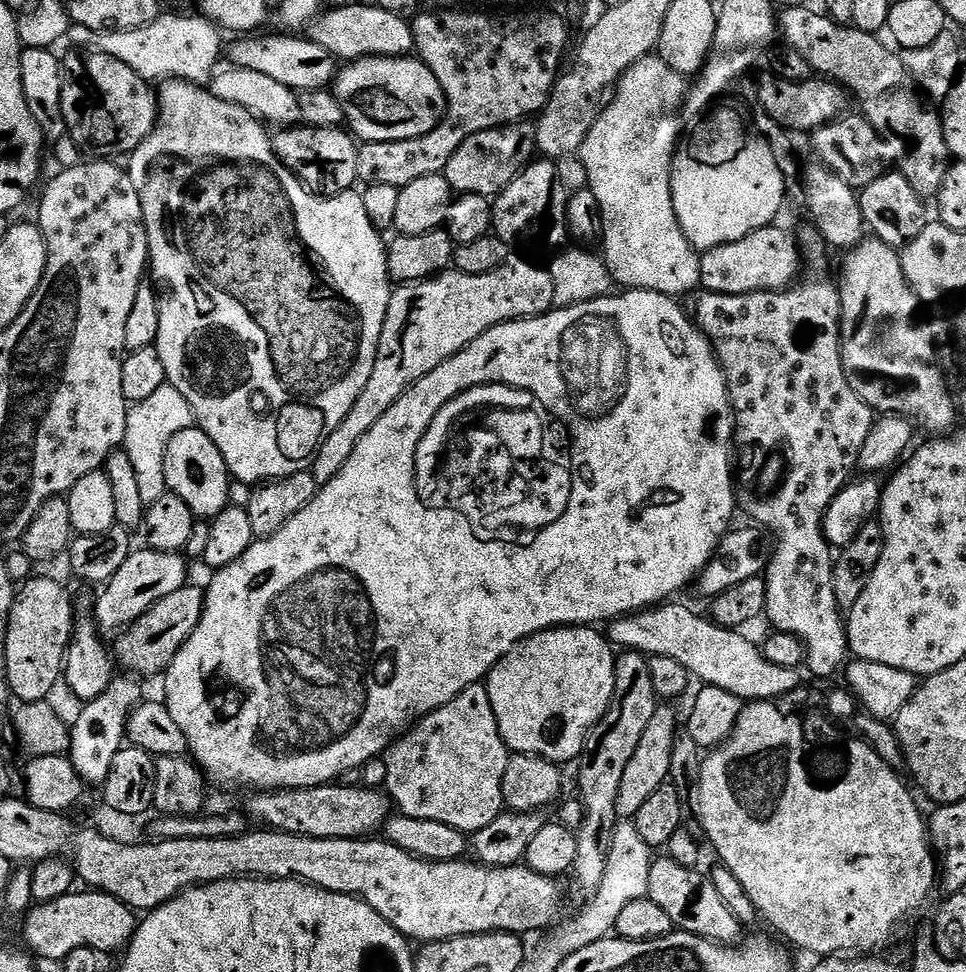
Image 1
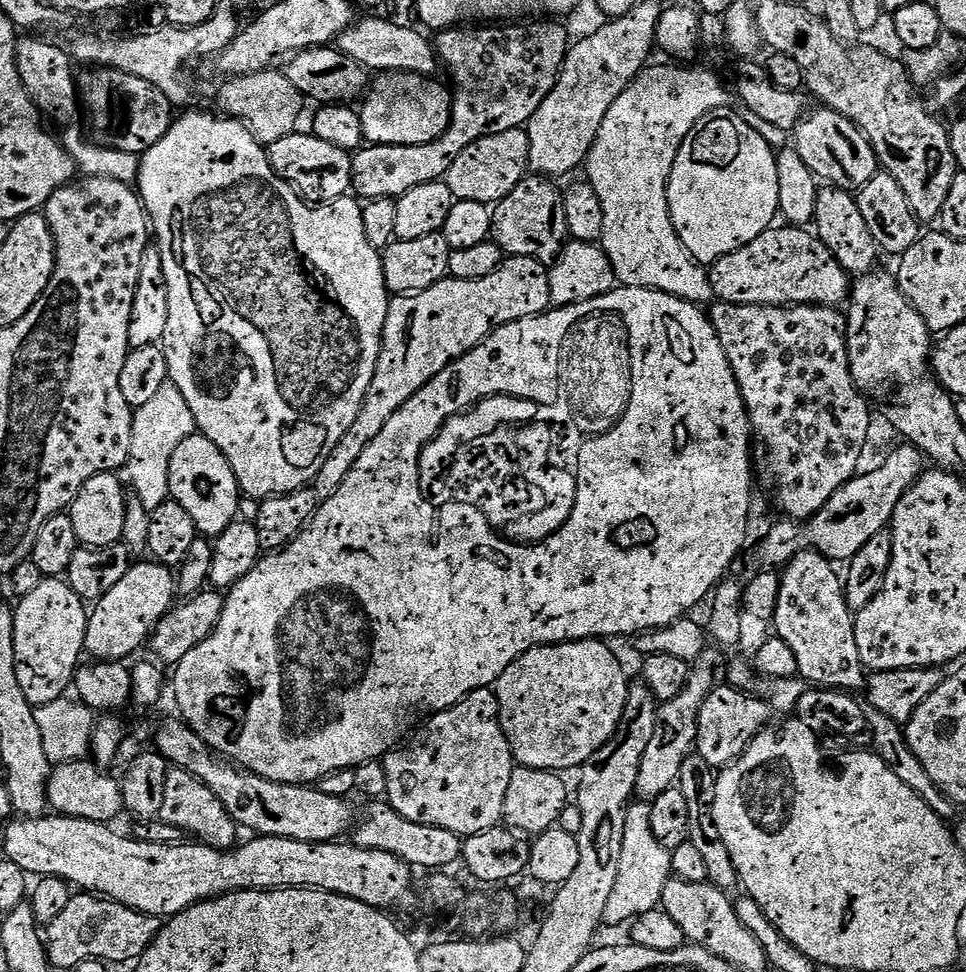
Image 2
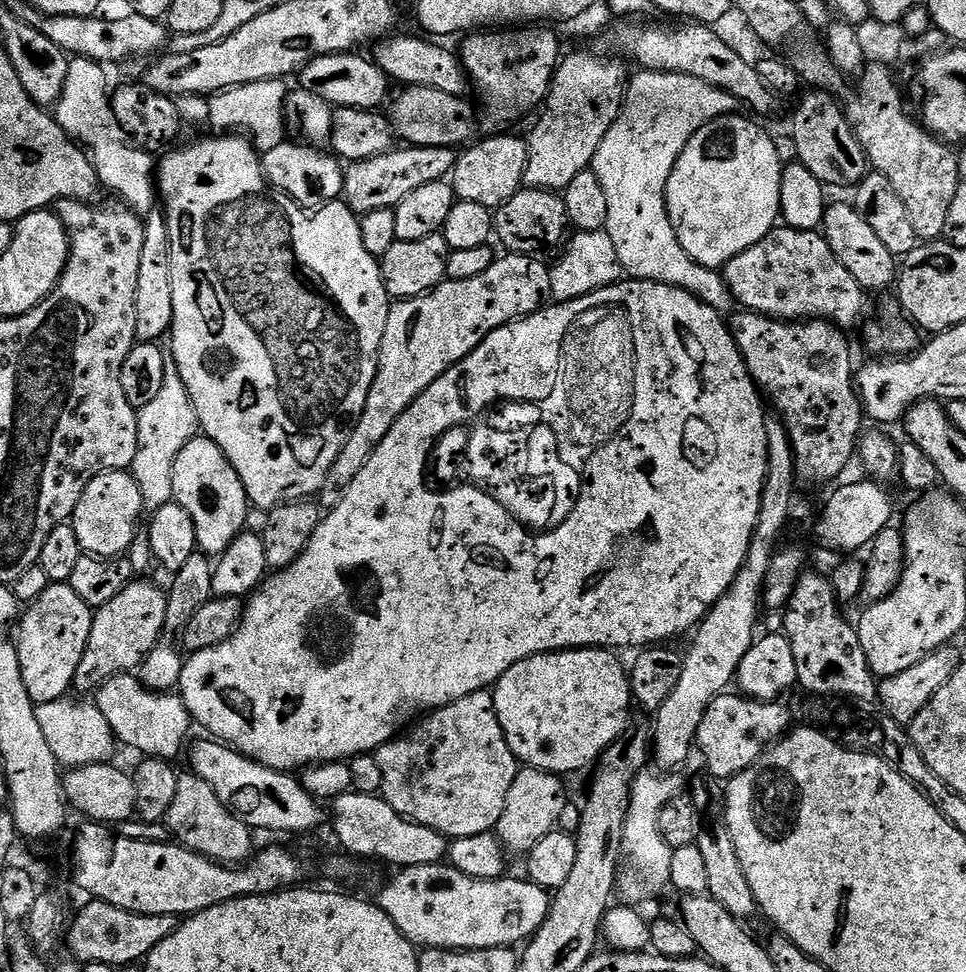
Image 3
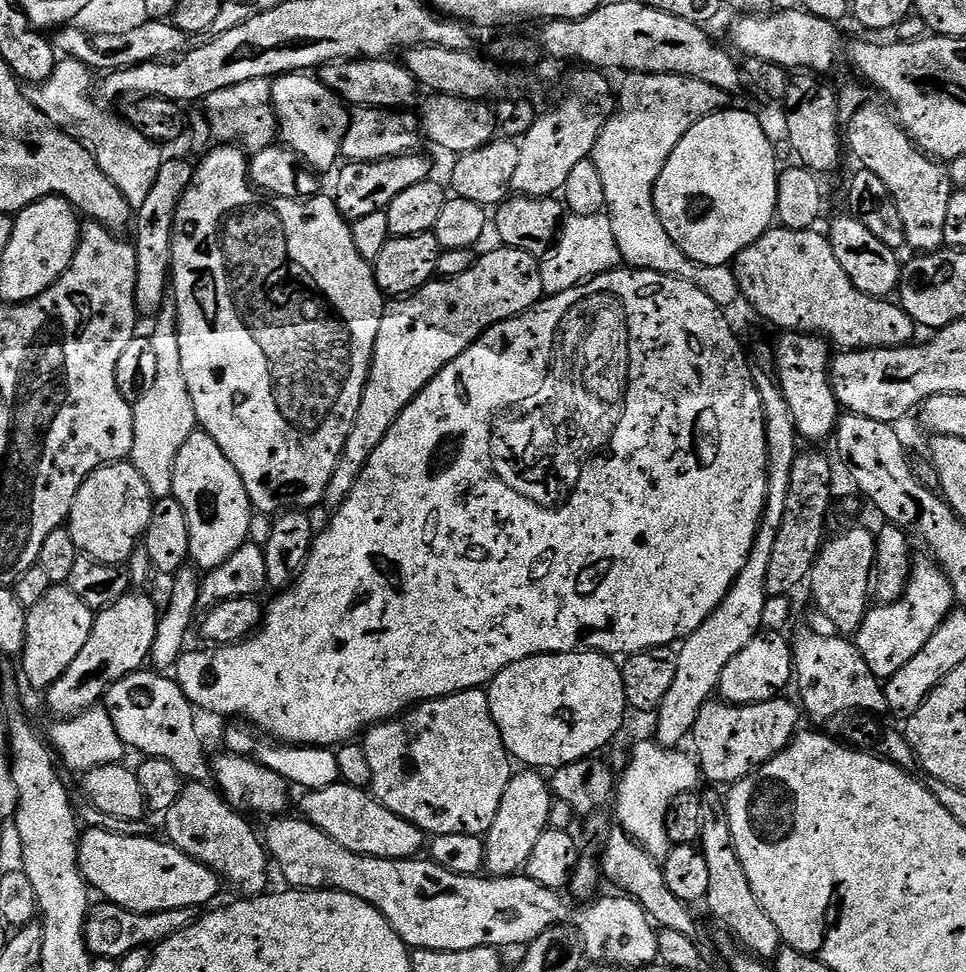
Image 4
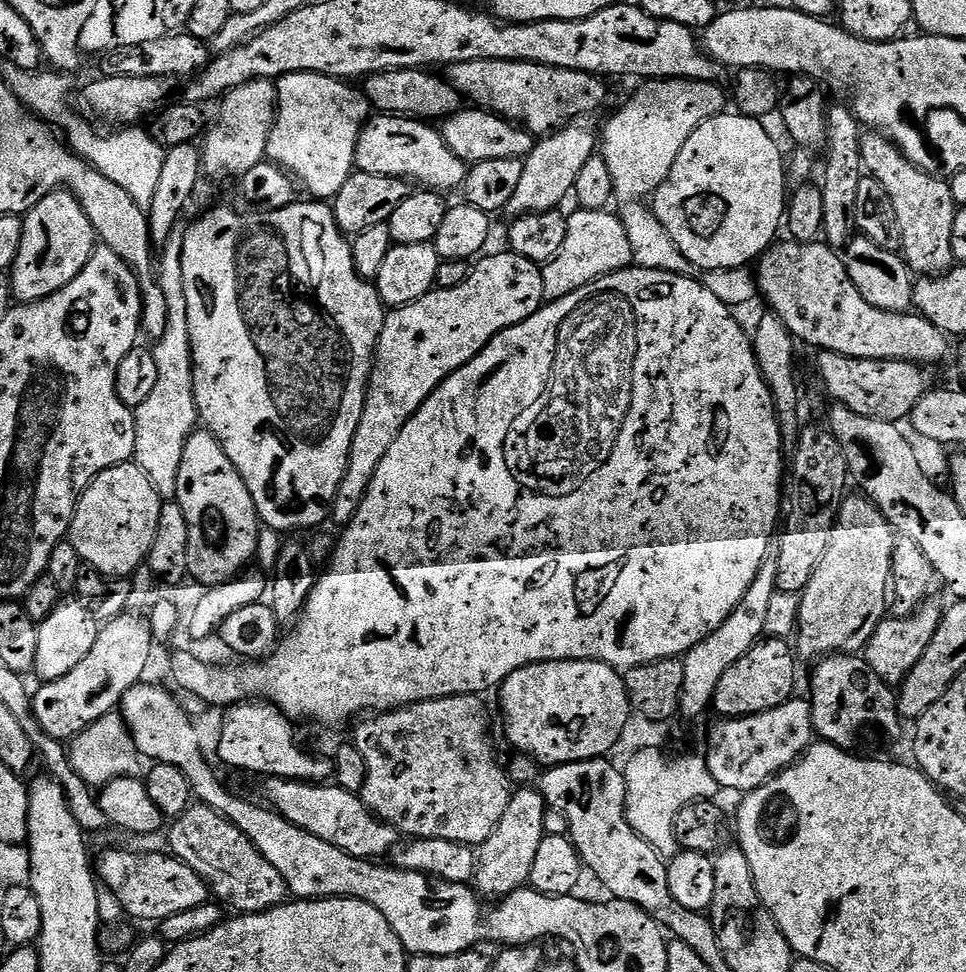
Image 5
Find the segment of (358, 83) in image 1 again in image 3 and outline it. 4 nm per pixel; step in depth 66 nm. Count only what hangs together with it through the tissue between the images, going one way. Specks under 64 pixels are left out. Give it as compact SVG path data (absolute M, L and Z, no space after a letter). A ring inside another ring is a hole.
M417 84L401 87L399 90L401 92L397 96L395 93L387 105L386 120L393 133L399 139L400 136L404 139L401 141L418 148L445 148L457 146L456 144L464 146L473 139L472 112L463 104L465 101L461 97Z

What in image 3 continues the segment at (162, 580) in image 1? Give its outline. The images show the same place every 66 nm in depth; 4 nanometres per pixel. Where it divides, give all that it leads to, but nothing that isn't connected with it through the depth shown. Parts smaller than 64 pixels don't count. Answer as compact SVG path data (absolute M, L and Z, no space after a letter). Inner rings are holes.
M148 578L133 579L117 596L95 609L88 645L76 671L75 691L91 693L110 677L139 669L144 657L161 643L168 597L163 587L144 579Z

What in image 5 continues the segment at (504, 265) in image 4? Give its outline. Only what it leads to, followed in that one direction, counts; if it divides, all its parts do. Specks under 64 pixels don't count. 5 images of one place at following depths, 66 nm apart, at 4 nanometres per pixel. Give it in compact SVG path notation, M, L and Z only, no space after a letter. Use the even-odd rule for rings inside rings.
M511 250L485 255L471 265L468 277L453 288L436 288L412 304L393 308L385 315L380 331L380 341L376 343L376 354L372 362L372 374L368 378L368 393L364 399L362 418L354 434L352 453L346 466L346 474L338 486L336 501L332 504L331 523L343 526L352 521L366 490L372 481L378 462L390 450L394 438L406 426L408 419L426 402L426 398L444 381L450 373L456 372L466 362L470 362L502 330L533 316L545 303L544 273L541 265Z

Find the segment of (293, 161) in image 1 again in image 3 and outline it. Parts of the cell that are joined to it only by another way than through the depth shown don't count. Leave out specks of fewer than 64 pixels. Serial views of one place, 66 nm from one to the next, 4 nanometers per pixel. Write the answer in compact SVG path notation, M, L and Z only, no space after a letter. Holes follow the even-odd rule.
M291 142L278 144L263 153L262 163L264 175L267 176L268 183L273 189L284 192L296 204L315 210L332 200L341 199L346 168L331 151L319 152L316 149L319 147L304 144L291 144Z

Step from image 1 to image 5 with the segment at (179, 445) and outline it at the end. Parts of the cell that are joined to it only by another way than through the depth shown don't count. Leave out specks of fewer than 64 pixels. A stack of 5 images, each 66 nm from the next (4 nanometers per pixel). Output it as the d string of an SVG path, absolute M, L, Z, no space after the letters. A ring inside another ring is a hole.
M207 430L193 432L182 450L175 503L180 505L182 514L186 514L188 523L188 576L191 579L196 579L201 586L226 584L249 567L248 559L256 556L262 527L260 515L234 462L226 458L222 446Z

